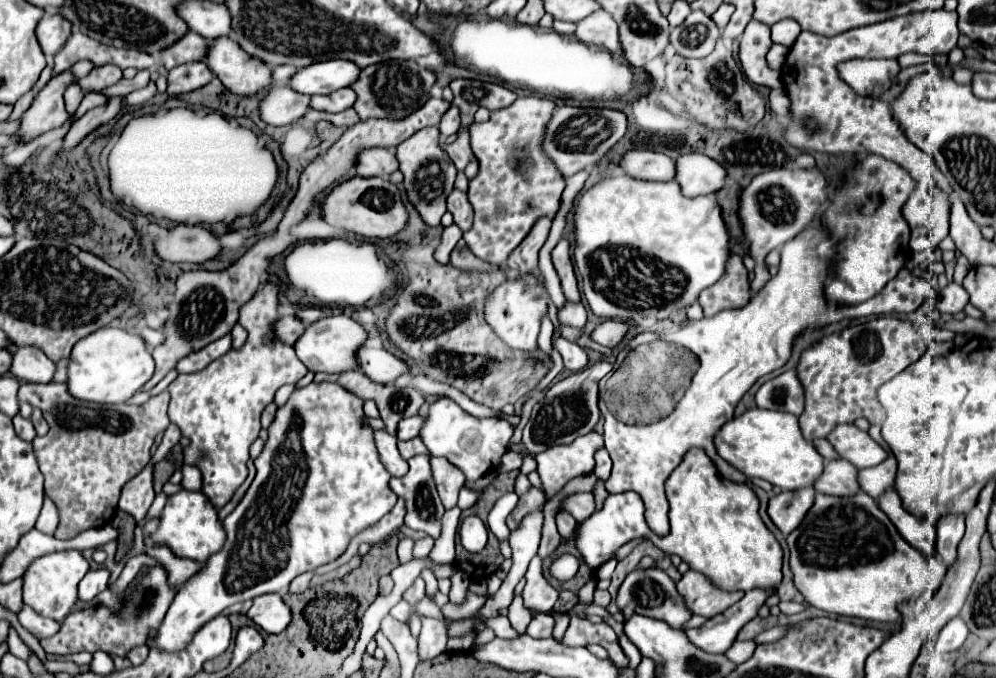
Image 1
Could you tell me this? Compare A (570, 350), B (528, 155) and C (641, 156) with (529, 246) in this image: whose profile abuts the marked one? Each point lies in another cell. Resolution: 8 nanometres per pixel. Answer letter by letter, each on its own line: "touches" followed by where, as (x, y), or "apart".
A: apart
B: touches (524, 238)
C: apart

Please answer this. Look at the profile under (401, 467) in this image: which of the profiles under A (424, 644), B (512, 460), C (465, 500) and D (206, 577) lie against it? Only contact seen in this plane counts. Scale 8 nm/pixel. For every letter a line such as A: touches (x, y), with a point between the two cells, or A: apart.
A: apart
B: apart
C: apart
D: touches (378, 455)

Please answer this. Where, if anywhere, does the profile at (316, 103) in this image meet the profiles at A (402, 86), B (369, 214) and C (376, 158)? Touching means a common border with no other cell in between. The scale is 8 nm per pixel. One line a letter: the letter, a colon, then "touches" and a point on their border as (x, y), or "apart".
A: touches (354, 95)
B: apart
C: apart

